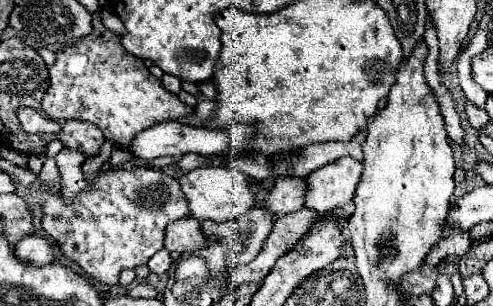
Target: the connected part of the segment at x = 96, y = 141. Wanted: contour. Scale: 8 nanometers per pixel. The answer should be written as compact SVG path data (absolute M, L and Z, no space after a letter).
M76 122L76 140L84 140L84 144L80 146L82 152L94 154L102 146L104 136L102 136L102 132L96 126L84 124L84 122Z

